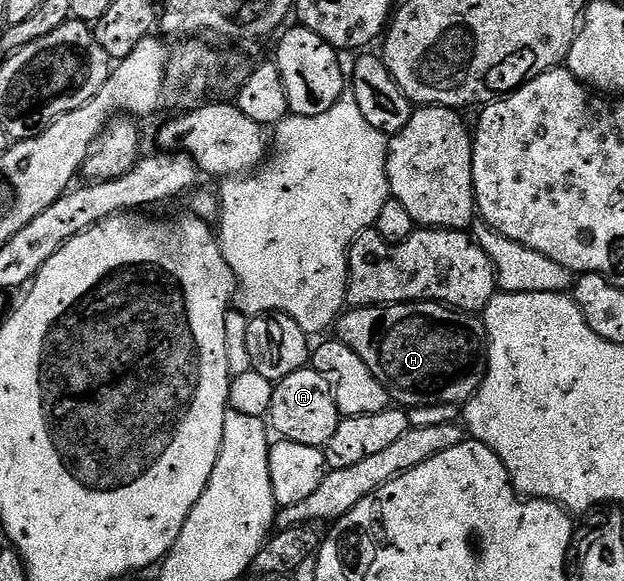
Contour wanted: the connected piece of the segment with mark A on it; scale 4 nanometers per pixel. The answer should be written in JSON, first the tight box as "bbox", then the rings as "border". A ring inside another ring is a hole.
{"bbox":[268,365,344,448],"border":[[[307,365],[301,371],[288,373],[288,377],[277,380],[273,384],[271,407],[268,414],[268,423],[275,436],[296,441],[296,445],[312,445],[313,447],[325,448],[328,441],[332,441],[332,436],[336,433],[336,425],[344,418],[338,412],[336,397],[332,397],[332,389],[320,373],[316,373],[313,366]]]}

